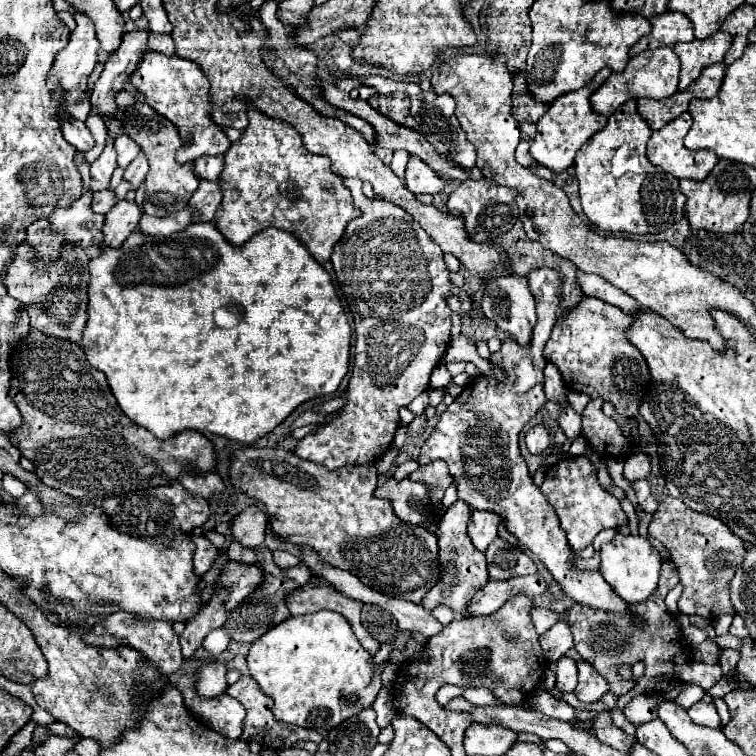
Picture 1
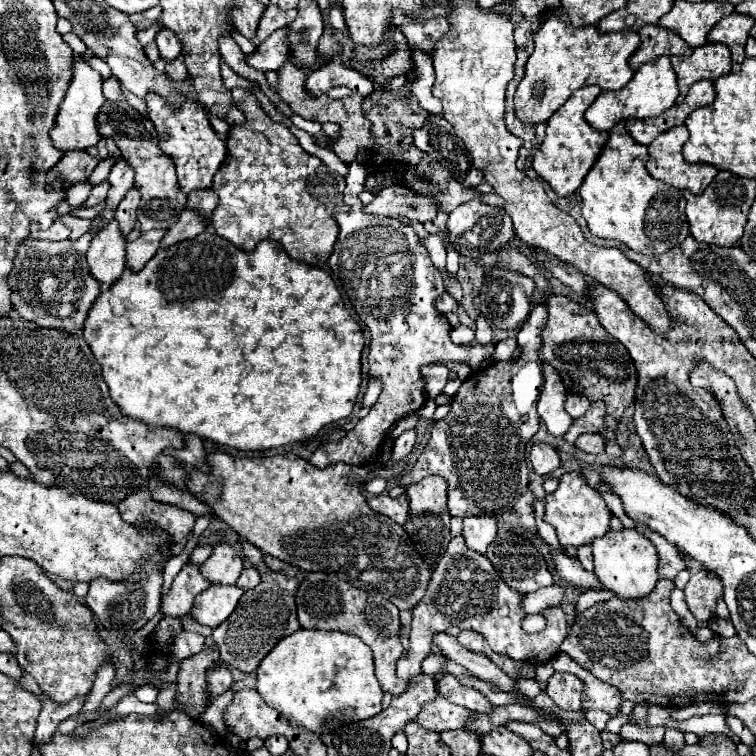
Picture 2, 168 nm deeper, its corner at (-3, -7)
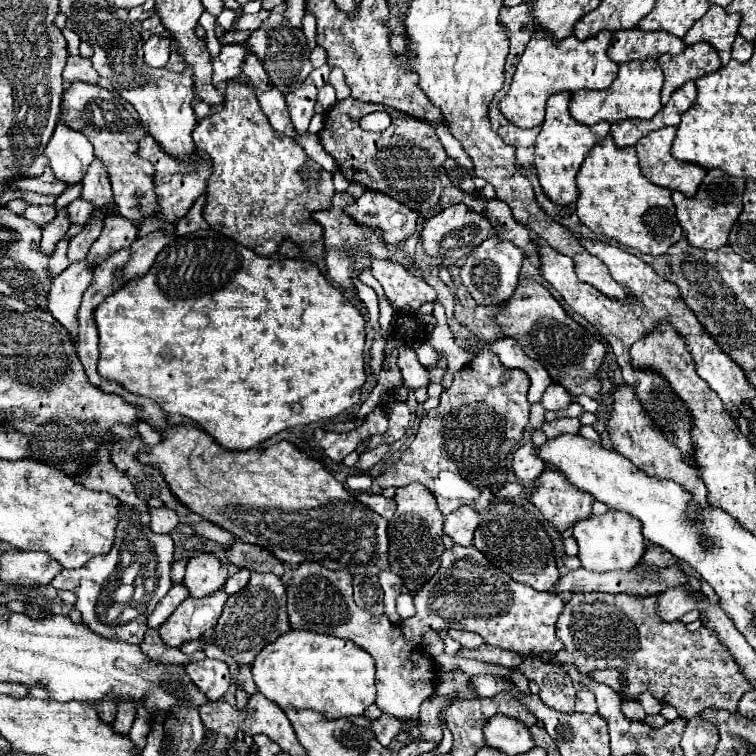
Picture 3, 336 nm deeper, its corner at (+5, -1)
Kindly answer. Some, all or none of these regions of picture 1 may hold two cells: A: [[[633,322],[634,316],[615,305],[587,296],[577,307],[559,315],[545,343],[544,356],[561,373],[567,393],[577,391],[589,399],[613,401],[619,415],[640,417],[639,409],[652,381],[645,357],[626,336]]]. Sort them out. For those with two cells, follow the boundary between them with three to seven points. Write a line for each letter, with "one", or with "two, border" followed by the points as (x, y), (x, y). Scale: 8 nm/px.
A: one

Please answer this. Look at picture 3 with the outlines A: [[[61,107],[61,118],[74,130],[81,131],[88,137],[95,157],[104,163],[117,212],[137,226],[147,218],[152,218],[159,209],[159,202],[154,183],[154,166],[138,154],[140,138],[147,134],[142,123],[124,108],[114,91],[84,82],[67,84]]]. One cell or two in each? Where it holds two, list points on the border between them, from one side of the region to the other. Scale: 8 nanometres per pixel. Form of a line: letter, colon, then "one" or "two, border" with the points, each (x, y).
A: one

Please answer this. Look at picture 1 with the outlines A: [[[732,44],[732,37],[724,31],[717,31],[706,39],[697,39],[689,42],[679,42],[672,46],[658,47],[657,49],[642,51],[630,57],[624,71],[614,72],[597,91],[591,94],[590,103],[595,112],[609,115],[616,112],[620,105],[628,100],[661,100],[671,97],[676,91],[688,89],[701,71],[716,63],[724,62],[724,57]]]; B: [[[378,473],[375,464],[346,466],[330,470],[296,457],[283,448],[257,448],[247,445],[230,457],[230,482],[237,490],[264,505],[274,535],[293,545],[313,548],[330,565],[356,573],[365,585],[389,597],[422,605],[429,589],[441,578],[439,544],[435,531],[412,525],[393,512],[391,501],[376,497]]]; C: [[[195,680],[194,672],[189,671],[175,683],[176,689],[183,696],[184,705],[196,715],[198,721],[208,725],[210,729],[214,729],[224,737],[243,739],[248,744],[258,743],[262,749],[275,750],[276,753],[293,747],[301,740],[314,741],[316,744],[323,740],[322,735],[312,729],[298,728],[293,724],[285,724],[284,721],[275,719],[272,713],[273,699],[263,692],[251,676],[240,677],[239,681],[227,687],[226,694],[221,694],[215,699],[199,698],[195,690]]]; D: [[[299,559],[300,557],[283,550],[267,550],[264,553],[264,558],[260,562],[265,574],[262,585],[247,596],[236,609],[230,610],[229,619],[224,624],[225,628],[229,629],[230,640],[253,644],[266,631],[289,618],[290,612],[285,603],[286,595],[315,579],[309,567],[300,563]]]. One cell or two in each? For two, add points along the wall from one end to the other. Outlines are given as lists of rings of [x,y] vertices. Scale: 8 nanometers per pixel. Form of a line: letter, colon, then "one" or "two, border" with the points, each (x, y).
A: two, border (672, 45), (680, 61), (678, 89)
B: one
C: two, border (226, 694), (232, 696), (245, 712), (238, 737)
D: two, border (272, 552), (272, 560), (281, 568), (288, 568), (300, 563)

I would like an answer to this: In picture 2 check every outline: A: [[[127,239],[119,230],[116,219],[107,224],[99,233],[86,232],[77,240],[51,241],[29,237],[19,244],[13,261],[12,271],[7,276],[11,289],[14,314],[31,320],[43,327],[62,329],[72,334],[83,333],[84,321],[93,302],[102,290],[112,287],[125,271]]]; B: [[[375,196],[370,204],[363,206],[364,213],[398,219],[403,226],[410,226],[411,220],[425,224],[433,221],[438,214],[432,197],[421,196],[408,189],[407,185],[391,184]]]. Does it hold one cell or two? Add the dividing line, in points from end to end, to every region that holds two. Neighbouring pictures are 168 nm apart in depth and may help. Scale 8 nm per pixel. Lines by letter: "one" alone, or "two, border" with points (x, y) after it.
A: two, border (95, 233), (89, 241), (85, 252), (85, 259), (88, 271), (102, 289)
B: one

